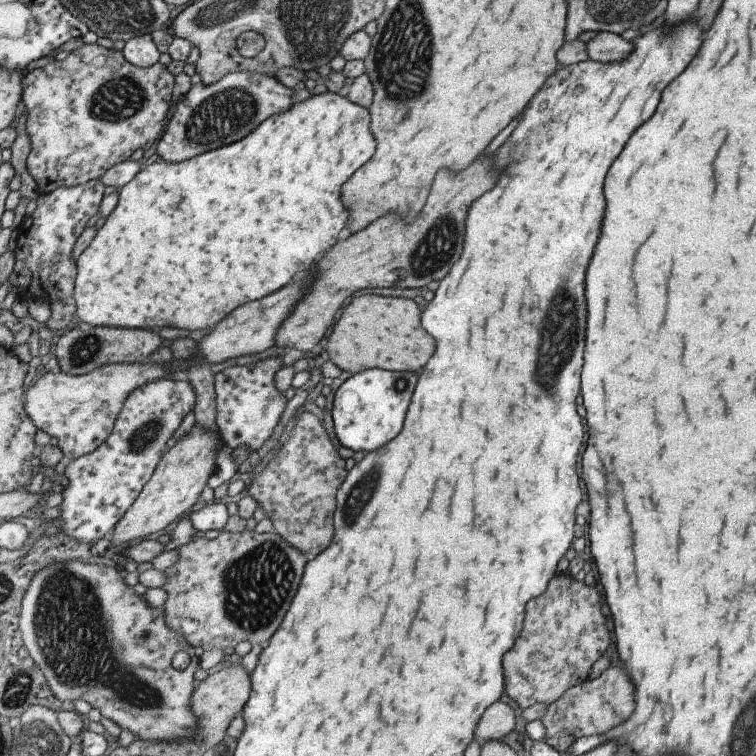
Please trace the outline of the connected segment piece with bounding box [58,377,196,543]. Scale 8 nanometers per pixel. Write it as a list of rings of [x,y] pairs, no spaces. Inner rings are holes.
[[[164,377],[156,379],[155,381],[146,383],[144,386],[133,390],[124,401],[122,410],[116,419],[113,431],[110,433],[110,436],[105,440],[105,442],[102,443],[94,452],[74,459],[65,469],[64,475],[68,478],[70,484],[68,484],[68,487],[62,488],[61,490],[61,493],[64,494],[64,502],[59,505],[62,509],[62,515],[58,518],[62,518],[62,520],[64,520],[64,526],[60,529],[60,531],[64,531],[69,537],[85,543],[91,543],[100,540],[102,537],[110,535],[116,524],[118,524],[122,516],[124,516],[124,513],[128,510],[128,508],[130,508],[130,505],[134,502],[134,500],[136,500],[136,497],[140,494],[144,485],[150,480],[150,478],[152,478],[152,473],[157,467],[158,462],[160,462],[161,456],[165,452],[164,447],[166,446],[166,442],[168,442],[168,440],[172,437],[172,434],[178,430],[178,426],[180,426],[180,423],[184,420],[184,416],[193,410],[195,402],[196,395],[194,387],[188,382],[188,380],[184,380],[181,377]]]

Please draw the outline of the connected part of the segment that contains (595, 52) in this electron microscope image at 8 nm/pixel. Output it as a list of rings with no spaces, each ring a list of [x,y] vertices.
[[[612,30],[599,31],[586,43],[587,55],[593,61],[612,63],[626,58],[632,52],[632,43]]]

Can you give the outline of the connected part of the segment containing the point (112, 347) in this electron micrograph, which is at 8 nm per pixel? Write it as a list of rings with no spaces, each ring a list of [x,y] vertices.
[[[81,327],[74,328],[59,338],[55,348],[55,362],[59,362],[61,371],[69,375],[85,375],[102,365],[144,363],[150,361],[150,357],[162,345],[162,340],[158,334],[154,334],[154,331],[148,332],[146,329],[92,327],[82,330]]]

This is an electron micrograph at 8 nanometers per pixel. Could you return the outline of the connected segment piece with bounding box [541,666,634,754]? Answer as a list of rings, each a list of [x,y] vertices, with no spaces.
[[[616,666],[608,668],[598,678],[570,687],[558,700],[549,703],[542,718],[546,732],[544,742],[566,754],[582,737],[602,734],[622,724],[634,710],[634,686],[626,672]]]

